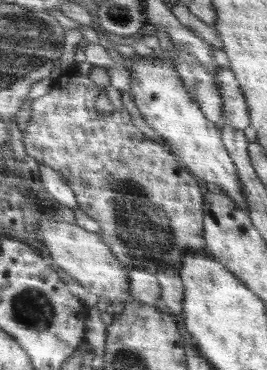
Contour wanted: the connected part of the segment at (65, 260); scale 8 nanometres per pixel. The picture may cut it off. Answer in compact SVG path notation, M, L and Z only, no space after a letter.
M64 219L44 220L43 223L40 223L40 228L42 230L39 232L39 235L43 236L45 248L53 254L53 259L57 262L57 265L63 268L68 274L71 274L71 276L75 276L75 279L79 280L79 283L85 286L87 290L91 290L96 295L99 294L100 297L106 298L109 302L113 302L113 304L119 302L119 304L127 305L129 302L136 300L132 296L131 267L127 267L124 263L120 262L120 259L113 252L112 247L105 243L102 234L89 232L89 230L81 228L76 223L64 222Z

